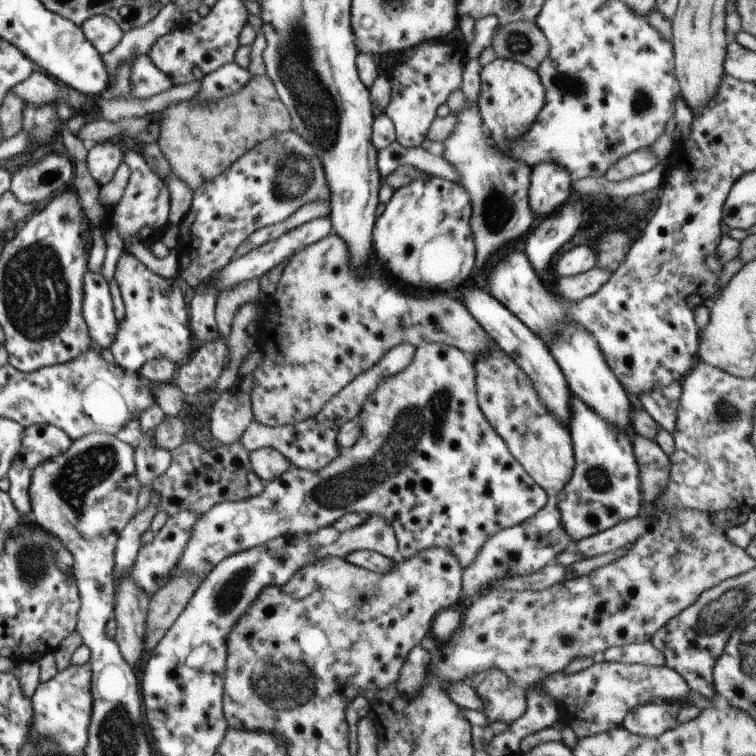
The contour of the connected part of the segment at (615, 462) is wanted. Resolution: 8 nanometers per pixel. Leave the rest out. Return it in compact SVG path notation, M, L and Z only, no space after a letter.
M574 394L570 400L570 408L572 408L572 416L568 422L568 430L574 448L574 474L572 474L570 482L564 486L564 490L560 492L558 504L562 528L575 542L636 517L640 512L640 506L642 506L642 488L640 488L639 464L633 451L631 437L622 434L616 426L608 424L604 418L598 416L590 406L584 404Z

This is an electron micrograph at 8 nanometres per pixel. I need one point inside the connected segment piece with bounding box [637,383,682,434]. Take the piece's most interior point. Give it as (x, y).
(662, 405)

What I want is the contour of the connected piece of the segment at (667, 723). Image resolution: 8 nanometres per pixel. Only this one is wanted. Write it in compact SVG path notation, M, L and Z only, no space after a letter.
M650 702L634 708L621 724L632 734L646 738L656 738L678 725L677 708L664 702Z

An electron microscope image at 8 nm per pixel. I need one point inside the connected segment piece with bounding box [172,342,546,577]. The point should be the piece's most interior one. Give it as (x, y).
(414, 458)

